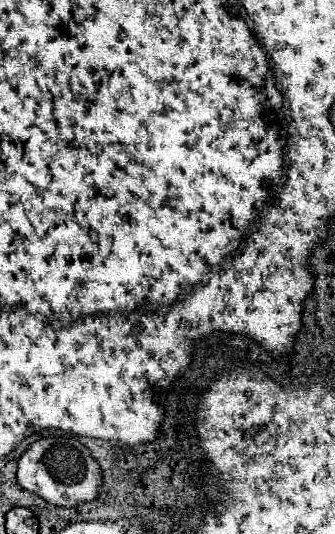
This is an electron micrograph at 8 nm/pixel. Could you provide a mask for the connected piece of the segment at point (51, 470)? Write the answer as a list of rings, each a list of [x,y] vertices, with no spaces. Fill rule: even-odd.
[[[47,436],[33,442],[31,448],[19,460],[17,480],[25,490],[39,494],[43,500],[51,502],[53,506],[63,506],[63,508],[95,500],[103,486],[103,474],[97,460],[77,438],[67,438],[67,436]]]

